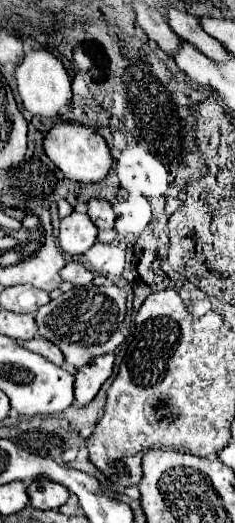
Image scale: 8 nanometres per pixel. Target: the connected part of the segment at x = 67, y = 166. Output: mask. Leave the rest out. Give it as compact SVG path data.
M55 123L45 137L43 149L45 149L45 155L65 173L65 177L69 177L71 181L79 181L79 183L103 181L105 175L109 173L109 167L113 161L105 139L89 125Z

